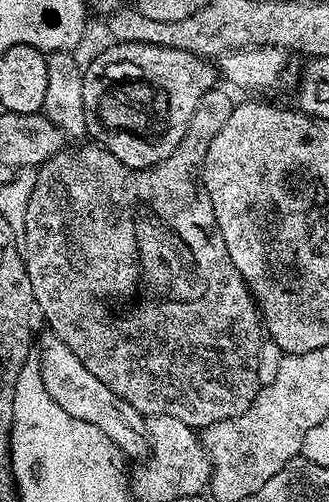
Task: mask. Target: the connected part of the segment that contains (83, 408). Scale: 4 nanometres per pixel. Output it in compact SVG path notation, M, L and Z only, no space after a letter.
M46 334L43 338L40 371L44 390L48 390L56 406L68 410L68 414L72 414L72 418L80 418L80 422L92 422L92 426L104 430L104 434L116 442L122 455L131 461L142 462L151 455L150 433L146 430L147 417L142 416L136 406L128 406L128 402L112 394L112 390L108 390L108 386L104 386L96 374L91 374L80 362L80 358L76 358L76 354L72 354L72 350L60 342L58 336Z

